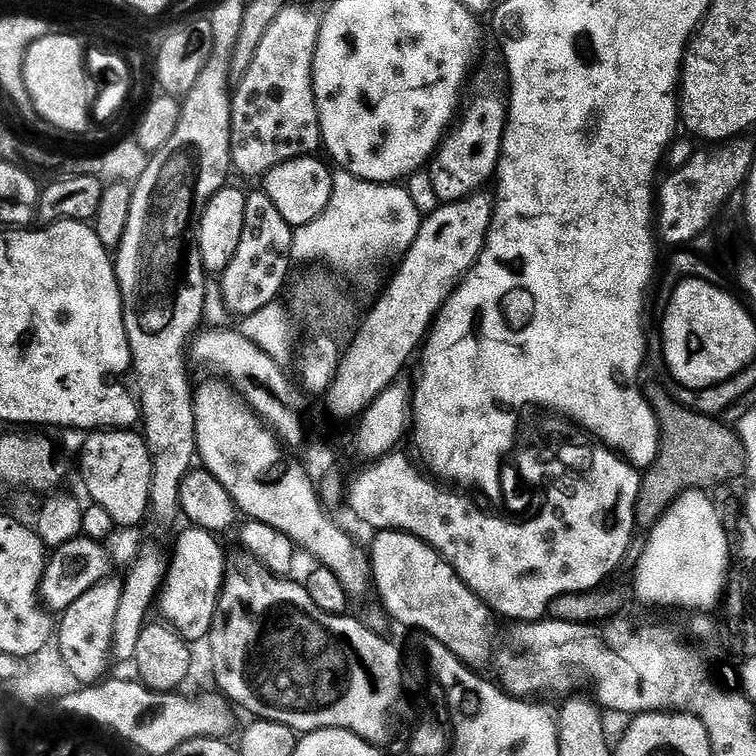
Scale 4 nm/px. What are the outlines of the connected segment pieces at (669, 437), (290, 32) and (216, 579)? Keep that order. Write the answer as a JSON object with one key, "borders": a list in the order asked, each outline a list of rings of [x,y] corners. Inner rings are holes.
{"borders":[[[[664,388],[647,389],[646,399],[660,424],[660,449],[656,461],[643,473],[640,493],[636,499],[636,527],[651,530],[659,523],[668,507],[686,492],[712,490],[715,484],[724,484],[746,472],[744,444],[719,419],[703,416],[691,407],[679,404],[668,397]]],[[[285,3],[284,9],[270,22],[270,30],[262,34],[258,50],[254,50],[252,60],[243,69],[240,85],[235,85],[232,97],[232,125],[230,126],[230,154],[232,168],[248,180],[259,181],[274,166],[290,162],[299,156],[319,153],[322,148],[320,139],[320,119],[316,109],[316,95],[312,89],[312,63],[318,46],[320,33],[319,15],[315,16],[300,4]]],[[[193,526],[186,528],[176,540],[172,561],[167,561],[164,586],[158,597],[158,608],[164,611],[163,619],[185,640],[204,642],[212,631],[220,591],[223,590],[226,579],[224,548],[216,541],[219,539],[213,533]]]]}

